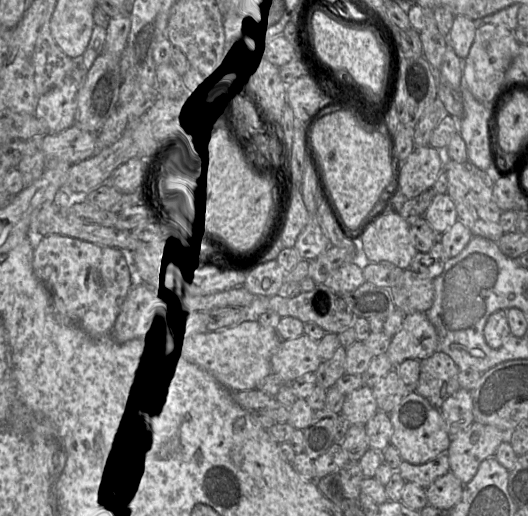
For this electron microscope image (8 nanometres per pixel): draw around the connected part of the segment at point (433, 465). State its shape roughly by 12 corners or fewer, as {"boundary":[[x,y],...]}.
{"boundary":[[445,452],[420,465],[403,461],[396,472],[426,489],[450,472]]}

